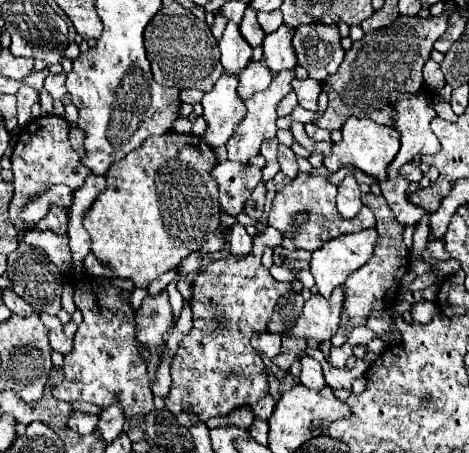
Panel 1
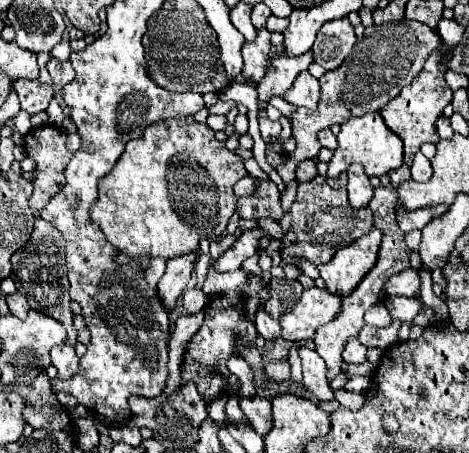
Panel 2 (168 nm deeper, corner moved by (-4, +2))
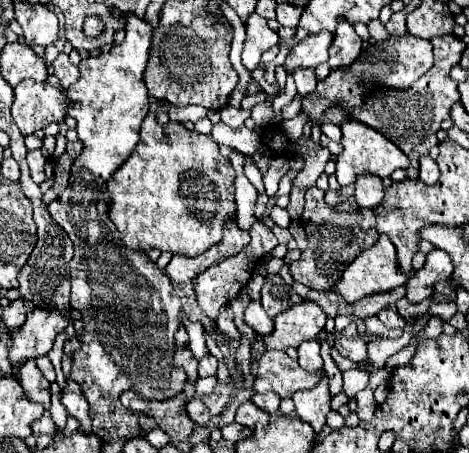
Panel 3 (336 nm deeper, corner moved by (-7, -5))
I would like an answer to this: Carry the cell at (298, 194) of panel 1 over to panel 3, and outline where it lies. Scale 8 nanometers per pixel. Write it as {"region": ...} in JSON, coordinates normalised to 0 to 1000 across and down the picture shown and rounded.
{"region":[[[663,411],[650,424],[650,459],[646,459],[642,494],[650,503],[659,543],[642,561],[642,570],[616,587],[616,596],[629,623],[642,623],[659,636],[706,640],[714,631],[714,618],[723,618],[727,600],[736,596],[736,587],[748,583],[748,574],[757,574],[774,552],[795,543],[808,517],[800,508],[795,464],[765,459],[757,437],[706,455],[693,446],[689,428],[693,424],[680,419],[676,411]]]}

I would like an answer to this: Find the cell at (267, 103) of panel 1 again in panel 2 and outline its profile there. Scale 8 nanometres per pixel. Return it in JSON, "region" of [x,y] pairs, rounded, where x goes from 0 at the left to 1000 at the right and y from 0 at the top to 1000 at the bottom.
{"region":[[[606,108],[588,113],[588,121],[571,139],[571,161],[563,166],[563,179],[554,179],[550,232],[567,236],[580,210],[606,210],[614,192],[623,192],[623,179],[631,174],[631,166],[640,157],[652,157],[661,139],[665,139],[665,113],[640,126],[614,126]]]}

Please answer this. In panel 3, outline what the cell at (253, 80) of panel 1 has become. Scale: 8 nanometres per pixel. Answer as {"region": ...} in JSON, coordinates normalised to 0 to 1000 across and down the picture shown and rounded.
{"region":[[[535,31],[527,53],[527,84],[522,84],[522,102],[518,102],[518,146],[539,159],[561,124],[561,115],[569,115],[578,102],[586,102],[595,93],[595,79],[569,57],[569,44],[557,40],[552,31]]]}

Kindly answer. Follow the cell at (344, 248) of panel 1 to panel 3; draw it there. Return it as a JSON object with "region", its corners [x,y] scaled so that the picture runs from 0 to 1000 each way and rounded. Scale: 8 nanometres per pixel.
{"region":[[[821,517],[808,521],[808,530],[783,547],[774,561],[765,561],[727,605],[723,623],[714,627],[714,645],[731,653],[731,662],[740,671],[761,667],[765,658],[783,653],[783,649],[800,649],[800,645],[825,645],[834,636],[846,636],[851,627],[864,627],[876,614],[876,605],[855,605],[851,600],[851,583],[846,583],[846,561],[842,561],[842,543],[829,534],[829,525]]]}

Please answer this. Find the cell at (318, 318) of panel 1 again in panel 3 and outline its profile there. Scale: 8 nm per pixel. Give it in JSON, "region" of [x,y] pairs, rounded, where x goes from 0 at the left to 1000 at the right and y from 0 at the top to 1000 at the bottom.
{"region":[[[650,662],[629,680],[595,693],[586,702],[586,728],[578,742],[565,742],[561,755],[569,768],[586,773],[612,773],[616,764],[633,768],[650,751],[672,751],[676,737],[693,724],[693,706],[697,693],[689,680],[663,662]]]}

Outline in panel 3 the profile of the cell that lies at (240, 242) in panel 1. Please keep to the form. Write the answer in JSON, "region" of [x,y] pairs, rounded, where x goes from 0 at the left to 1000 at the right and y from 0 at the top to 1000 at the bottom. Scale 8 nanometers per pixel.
{"region":[[[544,490],[544,494],[535,499],[531,517],[535,517],[535,534],[531,534],[510,561],[501,561],[501,565],[493,565],[493,570],[467,578],[467,583],[441,592],[441,596],[429,600],[429,605],[420,609],[420,618],[416,618],[420,662],[424,662],[429,680],[433,680],[433,689],[437,689],[446,702],[454,702],[454,706],[463,702],[467,680],[480,675],[480,671],[488,671],[488,667],[510,649],[510,640],[531,623],[531,614],[535,614],[539,596],[548,592],[548,583],[557,578],[557,570],[561,570],[569,556],[578,556],[578,552],[595,539],[591,525],[582,521],[582,512],[578,512],[561,490]]]}

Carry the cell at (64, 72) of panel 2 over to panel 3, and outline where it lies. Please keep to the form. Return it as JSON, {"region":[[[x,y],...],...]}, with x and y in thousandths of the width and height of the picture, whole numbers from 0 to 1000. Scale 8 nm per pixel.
{"region":[[[130,115],[126,128],[113,137],[113,155],[117,155],[117,172],[126,177],[126,185],[134,194],[147,194],[151,185],[160,185],[168,177],[168,150],[160,141],[151,141],[151,132],[139,115]]]}

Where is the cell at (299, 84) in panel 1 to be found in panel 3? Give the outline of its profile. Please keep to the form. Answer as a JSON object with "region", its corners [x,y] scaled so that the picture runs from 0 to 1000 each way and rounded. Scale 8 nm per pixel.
{"region":[[[633,150],[625,159],[625,172],[629,172],[629,185],[633,185],[633,208],[642,216],[659,212],[663,203],[672,203],[672,155],[659,155],[659,150]]]}

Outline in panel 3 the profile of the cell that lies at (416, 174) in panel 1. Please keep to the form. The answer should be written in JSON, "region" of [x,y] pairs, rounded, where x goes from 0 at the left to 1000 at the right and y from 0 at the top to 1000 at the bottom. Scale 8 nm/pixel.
{"region":[[[902,344],[898,349],[893,397],[902,397],[906,406],[928,406],[936,397],[936,371],[932,371],[928,353],[919,353],[919,344]]]}

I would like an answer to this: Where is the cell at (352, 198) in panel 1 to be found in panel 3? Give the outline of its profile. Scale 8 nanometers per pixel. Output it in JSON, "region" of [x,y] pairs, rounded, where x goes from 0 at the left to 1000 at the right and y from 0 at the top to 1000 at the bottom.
{"region":[[[770,384],[757,397],[757,442],[770,459],[800,459],[817,442],[817,406],[800,384]]]}

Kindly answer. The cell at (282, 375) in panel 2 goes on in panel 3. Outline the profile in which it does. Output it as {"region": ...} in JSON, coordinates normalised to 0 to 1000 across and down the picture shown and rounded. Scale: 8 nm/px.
{"region":[[[565,865],[565,870],[544,870],[544,874],[535,879],[535,887],[539,887],[544,896],[552,896],[557,905],[574,909],[574,914],[586,914],[586,909],[595,905],[599,879],[595,879],[586,865]]]}

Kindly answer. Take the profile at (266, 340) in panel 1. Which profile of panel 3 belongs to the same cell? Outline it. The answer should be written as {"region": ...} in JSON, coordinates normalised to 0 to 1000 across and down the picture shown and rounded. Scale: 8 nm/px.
{"region":[[[535,667],[522,684],[522,711],[557,742],[569,742],[582,733],[582,706],[561,689],[557,667]]]}

